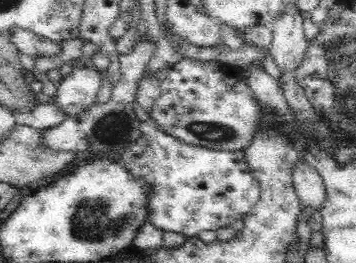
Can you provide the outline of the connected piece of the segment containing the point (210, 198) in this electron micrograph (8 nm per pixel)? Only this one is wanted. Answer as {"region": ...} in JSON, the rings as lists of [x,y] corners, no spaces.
{"region":[[[151,120],[139,121],[140,135],[122,154],[122,163],[129,172],[143,178],[152,189],[150,193],[150,220],[155,229],[167,233],[183,234],[187,238],[198,237],[203,230],[230,227],[237,220],[244,220],[260,200],[259,182],[245,161],[245,152],[217,151],[187,144],[159,129]]]}

